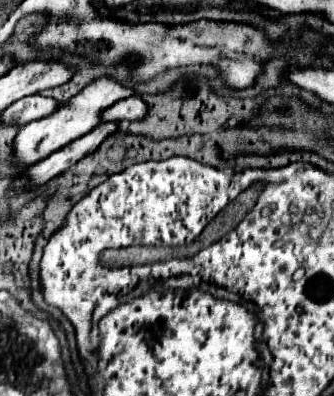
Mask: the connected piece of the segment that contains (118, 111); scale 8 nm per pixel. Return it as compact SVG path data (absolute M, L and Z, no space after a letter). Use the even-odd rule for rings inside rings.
M133 95L127 97L115 105L111 105L111 109L103 111L101 119L103 121L119 121L121 125L129 125L131 121L143 119L147 115L147 105L141 101L141 97Z

